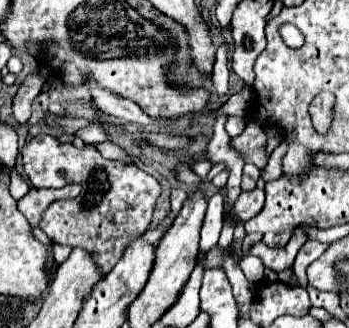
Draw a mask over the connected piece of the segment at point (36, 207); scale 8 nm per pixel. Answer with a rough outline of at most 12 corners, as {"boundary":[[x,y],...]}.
{"boundary":[[79,185],[31,189],[17,205],[33,227],[53,201],[75,199]]}

